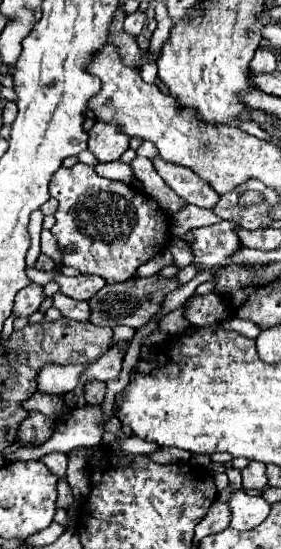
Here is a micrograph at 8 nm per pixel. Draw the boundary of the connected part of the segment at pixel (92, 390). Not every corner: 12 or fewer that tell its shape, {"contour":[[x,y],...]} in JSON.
{"contour":[[100,380],[84,384],[88,404],[102,404],[106,384]]}

